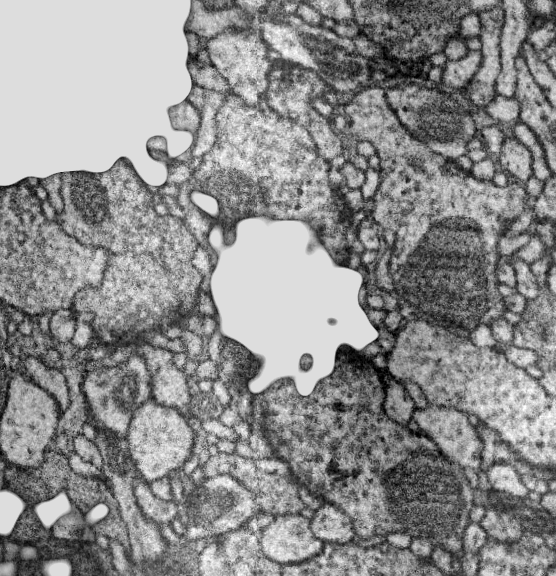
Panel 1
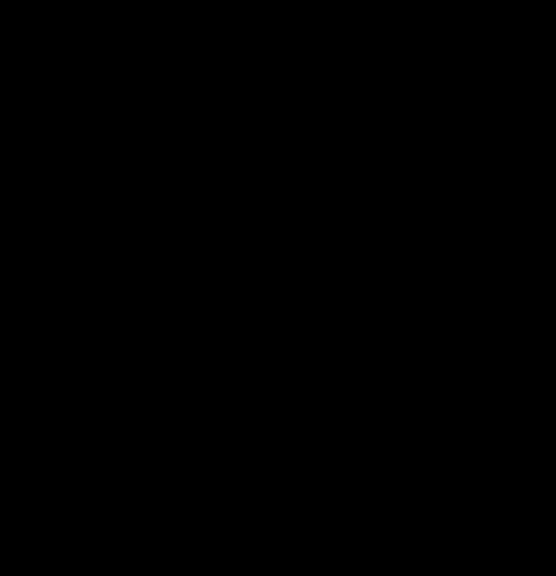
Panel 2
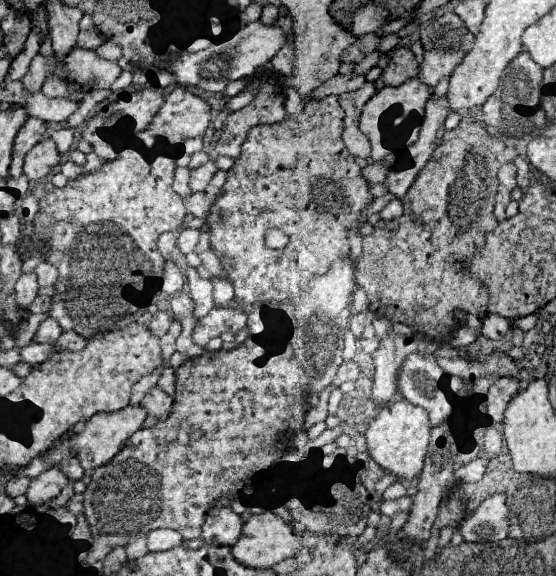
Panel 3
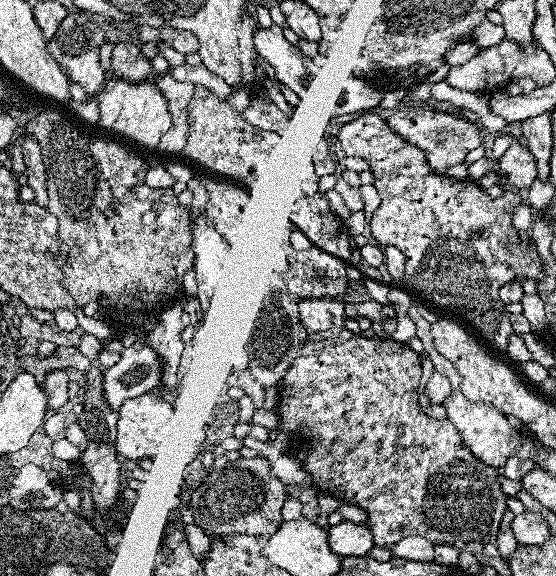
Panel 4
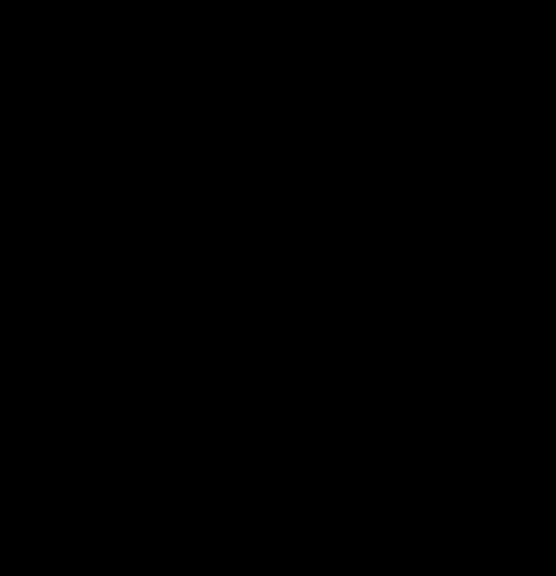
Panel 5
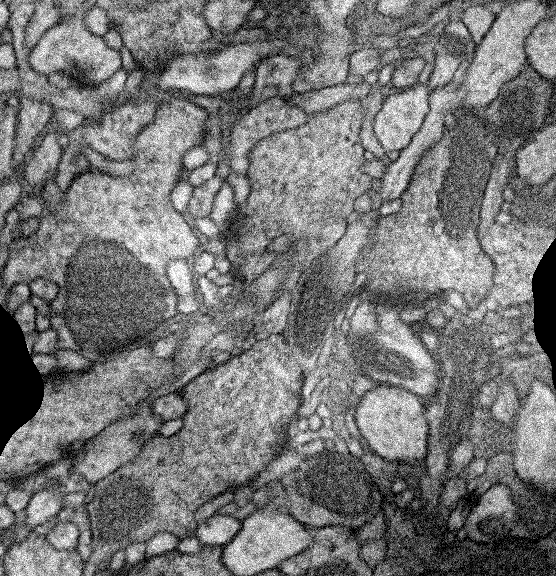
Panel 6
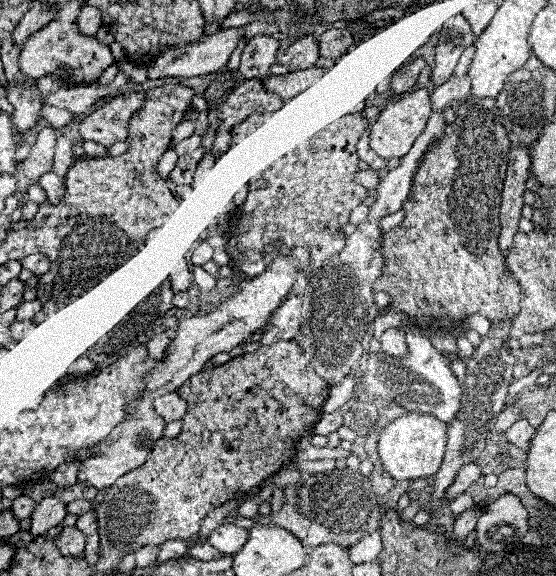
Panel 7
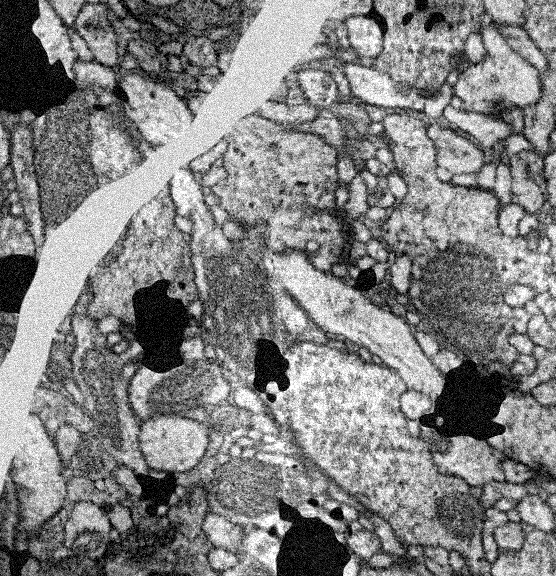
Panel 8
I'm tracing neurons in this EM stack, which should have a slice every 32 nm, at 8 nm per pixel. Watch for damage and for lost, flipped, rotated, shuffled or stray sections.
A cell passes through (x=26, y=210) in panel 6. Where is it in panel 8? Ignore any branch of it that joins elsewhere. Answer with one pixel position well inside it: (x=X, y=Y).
(x=529, y=223)

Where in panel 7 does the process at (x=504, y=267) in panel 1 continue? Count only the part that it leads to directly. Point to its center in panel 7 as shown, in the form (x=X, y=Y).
(x=39, y=264)

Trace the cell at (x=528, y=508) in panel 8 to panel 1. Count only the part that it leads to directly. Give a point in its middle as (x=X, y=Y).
(x=503, y=478)

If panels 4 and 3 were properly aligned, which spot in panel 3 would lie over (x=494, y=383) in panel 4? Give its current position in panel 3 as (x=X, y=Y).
(x=94, y=397)

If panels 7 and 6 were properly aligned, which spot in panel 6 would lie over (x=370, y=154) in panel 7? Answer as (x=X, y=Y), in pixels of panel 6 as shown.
(x=374, y=144)

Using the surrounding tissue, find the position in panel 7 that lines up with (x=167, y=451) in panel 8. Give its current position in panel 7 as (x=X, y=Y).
(x=419, y=454)

